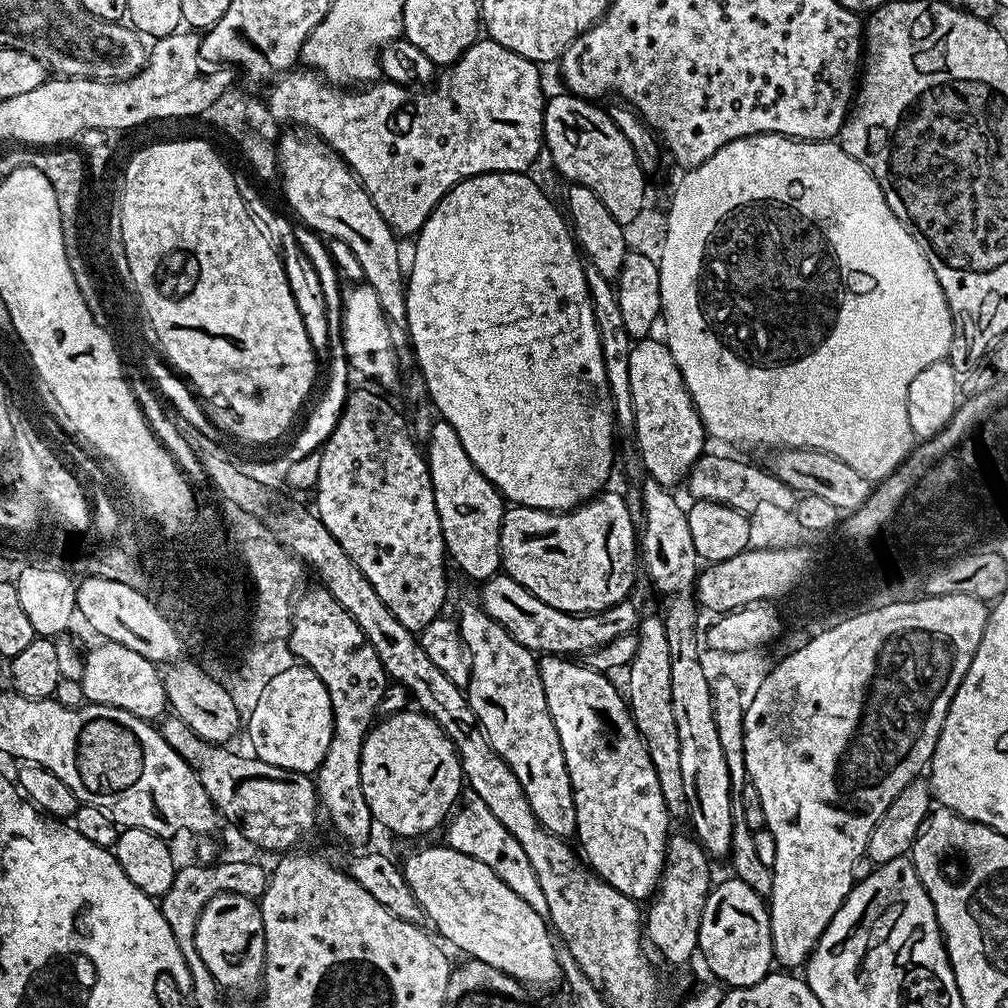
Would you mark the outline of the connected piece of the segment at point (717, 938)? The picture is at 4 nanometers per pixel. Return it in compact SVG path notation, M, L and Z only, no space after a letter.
M731 878L711 889L702 910L698 930L698 952L704 955L704 964L713 972L715 979L729 989L754 986L773 971L772 931L768 904L756 889L745 880Z

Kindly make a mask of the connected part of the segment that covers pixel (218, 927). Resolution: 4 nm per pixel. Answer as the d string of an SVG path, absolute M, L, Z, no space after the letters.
M221 892L206 902L202 918L196 927L196 945L206 970L221 989L237 992L240 996L252 996L261 991L266 958L266 934L262 922L262 910L251 896L237 892Z

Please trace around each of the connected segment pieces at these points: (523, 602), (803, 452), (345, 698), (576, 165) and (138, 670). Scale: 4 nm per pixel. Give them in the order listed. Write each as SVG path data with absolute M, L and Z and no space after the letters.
M497 574L483 581L478 597L479 603L505 630L522 646L537 654L576 658L581 654L595 652L606 646L606 642L614 642L614 638L624 636L628 632L636 632L642 619L642 612L632 605L631 599L610 606L601 612L563 612L554 606L546 606L542 598L530 594L526 586L514 582L506 574Z
M786 448L775 453L770 463L770 471L786 486L790 486L796 493L806 496L817 496L834 502L841 513L854 512L856 508L866 502L866 498L873 490L874 484L869 477L862 475L854 466L846 466L842 458L829 452L822 452L819 448Z
M315 587L309 592L301 591L295 597L292 633L287 638L286 647L296 655L293 657L297 661L307 664L318 678L322 678L322 686L326 686L326 694L330 694L334 718L330 750L326 750L326 758L322 758L314 773L319 807L328 811L328 820L342 839L364 840L374 829L374 821L362 794L360 755L364 739L372 731L380 711L382 694L390 681L378 654L374 654L374 646L370 646L358 622L354 622L354 618L338 606L327 588Z
M560 90L557 96L549 95L544 101L544 148L546 156L552 159L552 164L568 179L569 185L586 186L586 190L594 190L602 201L602 206L614 214L620 224L633 221L646 207L644 200L644 179L646 173L640 168L635 158L634 149L626 140L622 131L608 116L607 111L599 103L584 99L583 96L573 96Z
M103 641L100 644L84 656L81 684L85 701L112 705L149 722L159 719L168 708L163 675L159 667L121 643Z

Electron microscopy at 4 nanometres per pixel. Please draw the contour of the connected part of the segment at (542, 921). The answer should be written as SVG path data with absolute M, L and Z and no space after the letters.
M441 846L410 853L402 867L427 923L465 952L465 957L486 962L529 986L552 986L548 984L561 979L548 920L514 894L485 863Z

